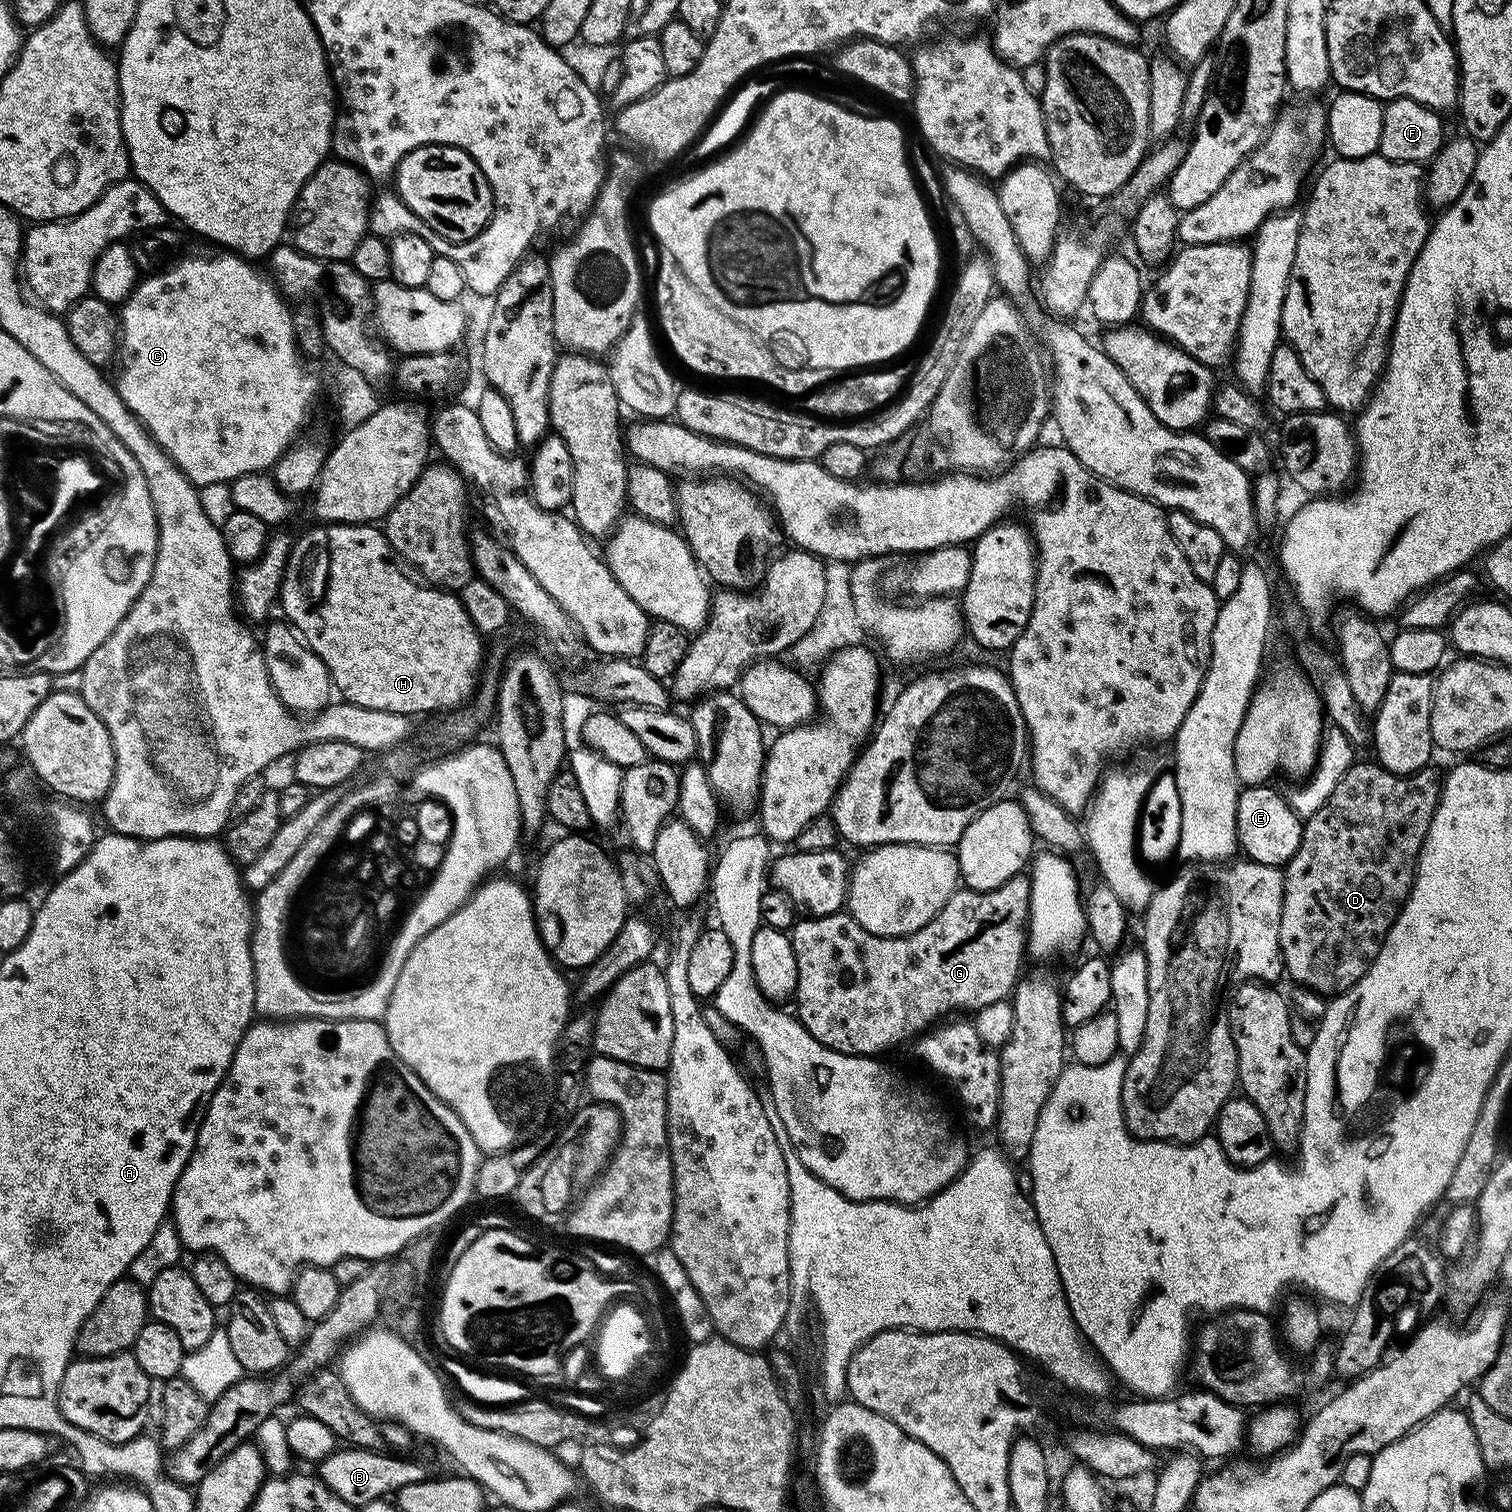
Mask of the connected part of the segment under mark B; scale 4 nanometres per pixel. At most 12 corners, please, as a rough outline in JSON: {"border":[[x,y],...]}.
{"border":[[351,1446],[319,1461],[320,1481],[363,1510],[429,1479],[412,1460]]}

